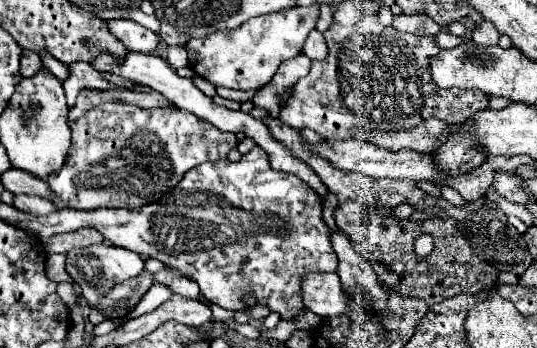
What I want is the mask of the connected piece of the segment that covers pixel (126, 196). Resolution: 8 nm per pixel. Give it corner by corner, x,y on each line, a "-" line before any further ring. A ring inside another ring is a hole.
85,88
79,92
77,96
77,102
75,106
69,110
69,128
71,128
71,154
67,156
65,164
61,166
61,172
55,172
53,176
49,176
49,186
51,190
57,194
57,198
53,200
53,204
57,208
75,208
75,210
93,210
93,208
137,208
137,206
145,206
145,204
151,204
151,202
157,202
161,200
169,190
173,190
181,178
185,176
185,172
189,172
191,168
207,162
207,160
221,160
221,158
227,158
229,150
237,148
237,136
231,134
231,132
221,132
217,126
209,124
207,120
199,120
197,116
193,116
191,112
185,112
185,110
179,110
177,106
165,106
165,108
155,108
155,110
145,110
145,108
139,108
139,106
133,106
133,104
125,104
121,100
107,100
105,104
101,106
93,106
89,104
89,98
87,98
87,92

